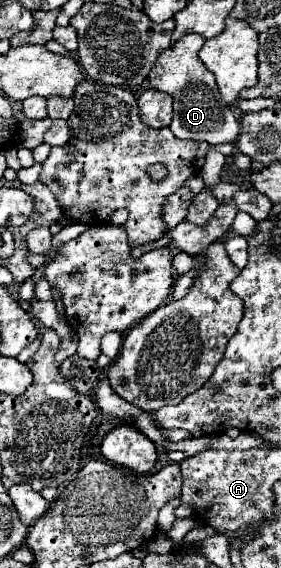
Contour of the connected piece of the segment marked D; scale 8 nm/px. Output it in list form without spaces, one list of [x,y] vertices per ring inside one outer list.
[[[186,34],[180,38],[170,50],[162,52],[154,62],[148,82],[152,88],[166,92],[174,98],[174,118],[170,130],[176,138],[190,138],[198,142],[208,142],[212,146],[224,142],[236,142],[240,134],[240,122],[234,118],[232,110],[222,104],[218,86],[214,82],[214,74],[206,70],[206,66],[198,58],[198,50],[202,48],[204,38],[198,34]]]

